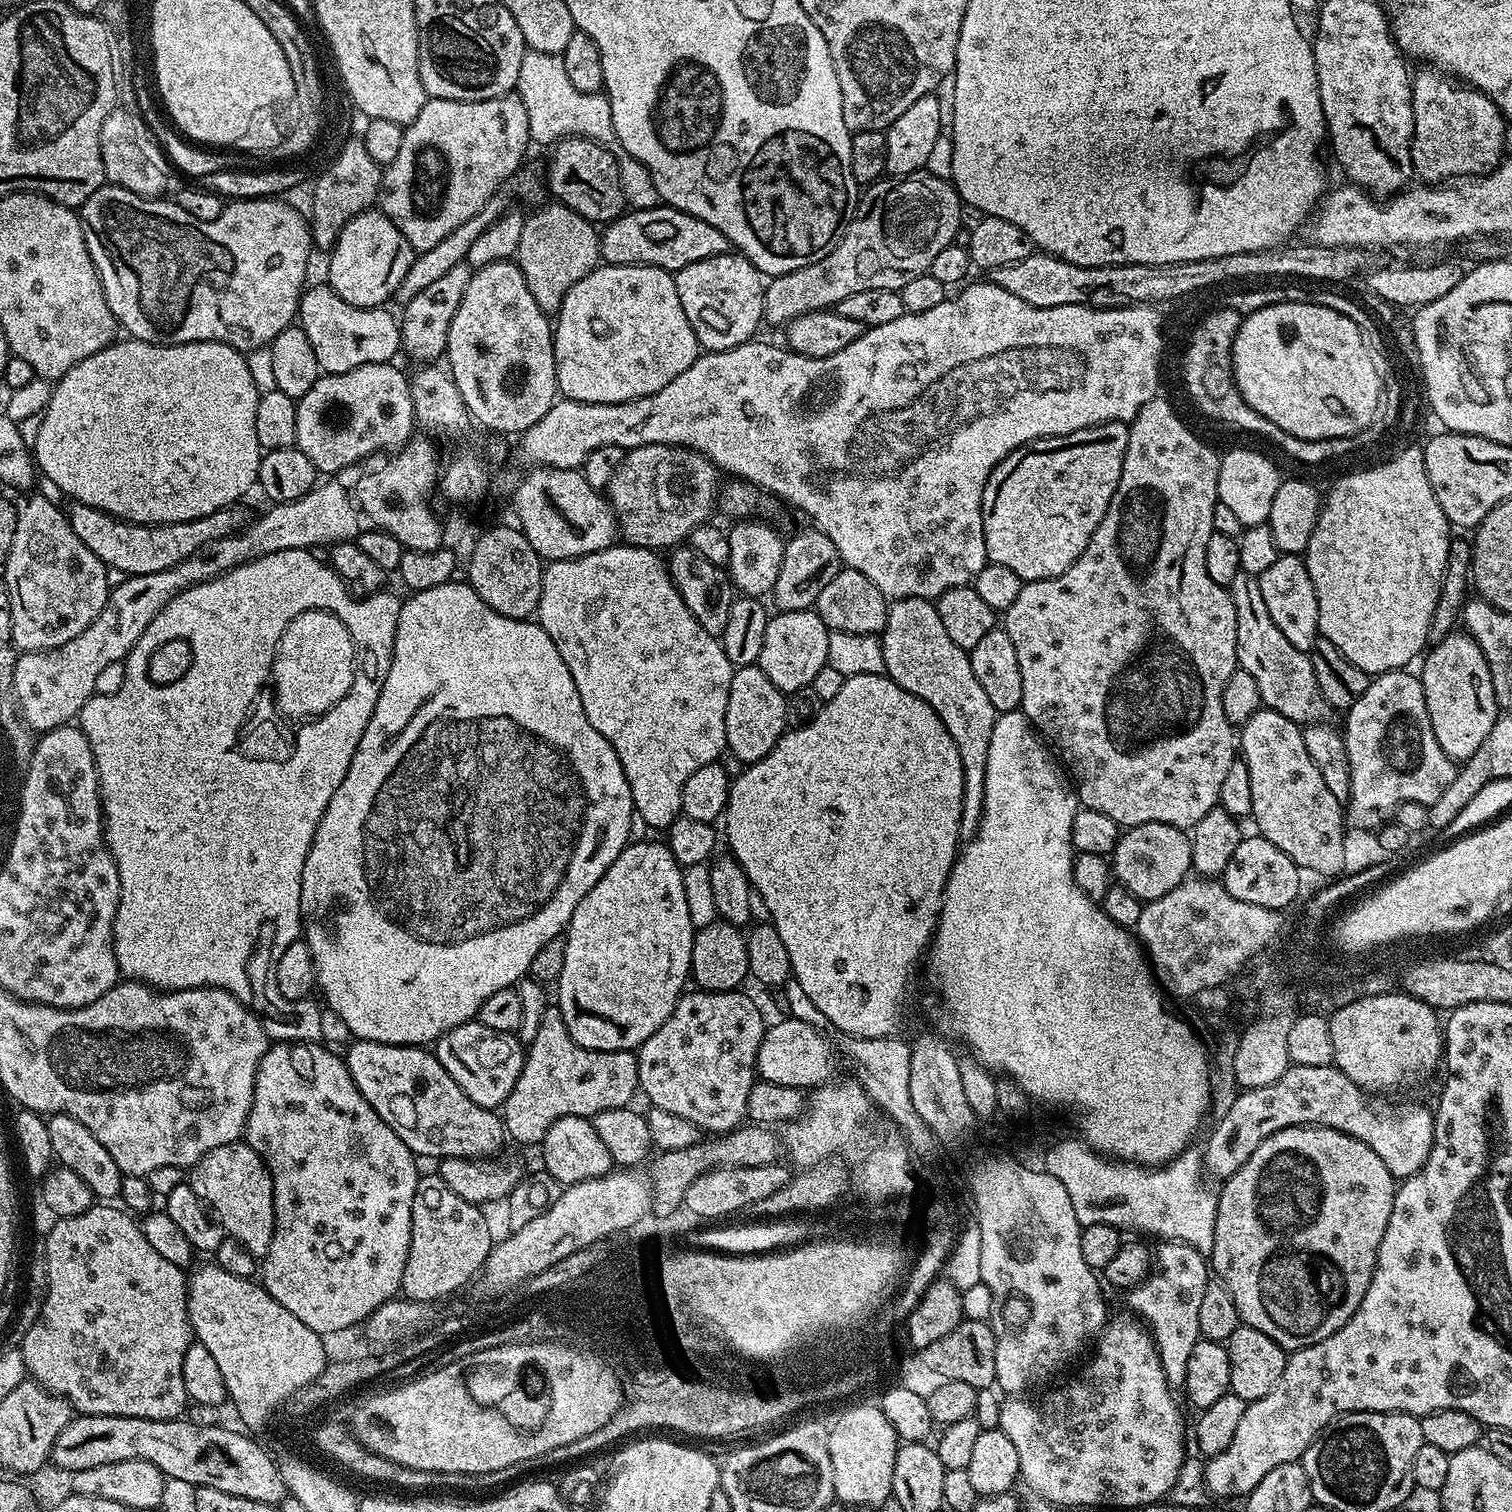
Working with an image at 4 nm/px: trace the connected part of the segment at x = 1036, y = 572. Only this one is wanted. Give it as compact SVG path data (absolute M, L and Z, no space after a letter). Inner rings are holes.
M1112 420L1108 424L1074 430L1065 436L1032 440L1008 455L990 474L982 494L982 530L989 561L1014 570L1025 582L1054 578L1070 570L1082 550L1086 550L1094 530L1098 530L1098 522L1102 522L1110 506L1110 498L1114 498L1127 441L1128 424Z

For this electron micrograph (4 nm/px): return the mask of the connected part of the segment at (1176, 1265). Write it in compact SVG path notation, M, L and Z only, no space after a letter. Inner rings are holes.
M1164 1242L1154 1252L1151 1271L1133 1288L1127 1289L1128 1304L1133 1313L1146 1325L1152 1341L1173 1389L1184 1387L1186 1362L1190 1362L1190 1350L1202 1339L1198 1326L1198 1309L1202 1307L1202 1294L1210 1282L1210 1264L1205 1253L1194 1246L1179 1242Z

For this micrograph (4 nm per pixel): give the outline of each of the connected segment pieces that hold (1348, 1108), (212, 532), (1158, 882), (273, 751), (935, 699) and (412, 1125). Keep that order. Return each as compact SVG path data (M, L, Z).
M1335 1063L1326 1066L1302 1066L1292 1064L1284 1071L1278 1082L1270 1086L1245 1088L1239 1093L1234 1106L1226 1113L1226 1118L1215 1122L1214 1130L1208 1136L1207 1148L1202 1154L1202 1164L1220 1182L1233 1176L1262 1146L1270 1134L1287 1128L1297 1128L1303 1124L1317 1124L1319 1128L1337 1128L1369 1144L1386 1162L1386 1170L1397 1180L1410 1179L1424 1168L1426 1158L1434 1146L1433 1109L1420 1104L1391 1104L1388 1100L1368 1101L1369 1093L1360 1088Z
M73 503L71 507L66 515L74 534L78 534L78 538L82 538L82 542L86 542L94 554L98 554L108 569L113 573L124 572L120 574L125 577L158 574L162 570L176 568L199 548L240 531L250 520L247 510L240 508L244 506L223 508L214 514L206 514L206 518L173 524L132 524L94 506Z
M1158 822L1139 824L1121 831L1116 849L1110 853L1112 875L1122 886L1141 902L1162 898L1170 893L1192 872L1192 842L1189 833L1182 828L1166 826Z
M276 656L269 673L264 673L257 692L251 692L251 699L246 702L244 716L240 716L240 724L236 724L234 734L234 751L248 764L274 764L281 760L294 758L301 745L304 728L311 724L319 724L323 715L331 708L320 708L320 712L308 712L308 716L292 716L292 712L284 712L284 704L280 704L280 688L276 688Z
M902 598L888 605L886 626L879 633L882 658L886 675L902 690L910 690L922 702L926 702L942 718L942 726L954 738L958 746L958 758L962 758L962 818L960 835L970 838L978 830L984 795L986 794L986 754L990 754L990 734L994 734L997 711L990 704L982 683L971 669L969 653L959 648L946 634L942 618L931 600Z
M373 1040L351 1041L348 1052L346 1051L346 1063L350 1070L350 1076L358 1086L358 1090L366 1102L387 1124L406 1142L406 1146L417 1157L436 1156L461 1156L471 1160L492 1158L503 1144L506 1144L504 1121L493 1109L478 1106L464 1093L462 1086L446 1074L446 1066L438 1062L435 1051L424 1046L410 1044L383 1044Z

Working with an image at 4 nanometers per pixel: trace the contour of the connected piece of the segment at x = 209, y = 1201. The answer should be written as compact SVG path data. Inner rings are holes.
M239 1140L215 1147L209 1154L204 1155L191 1169L188 1183L195 1194L203 1202L212 1218L220 1225L225 1233L233 1240L240 1241L250 1250L252 1256L263 1258L269 1252L270 1242L273 1241L273 1180L264 1160L247 1142Z

